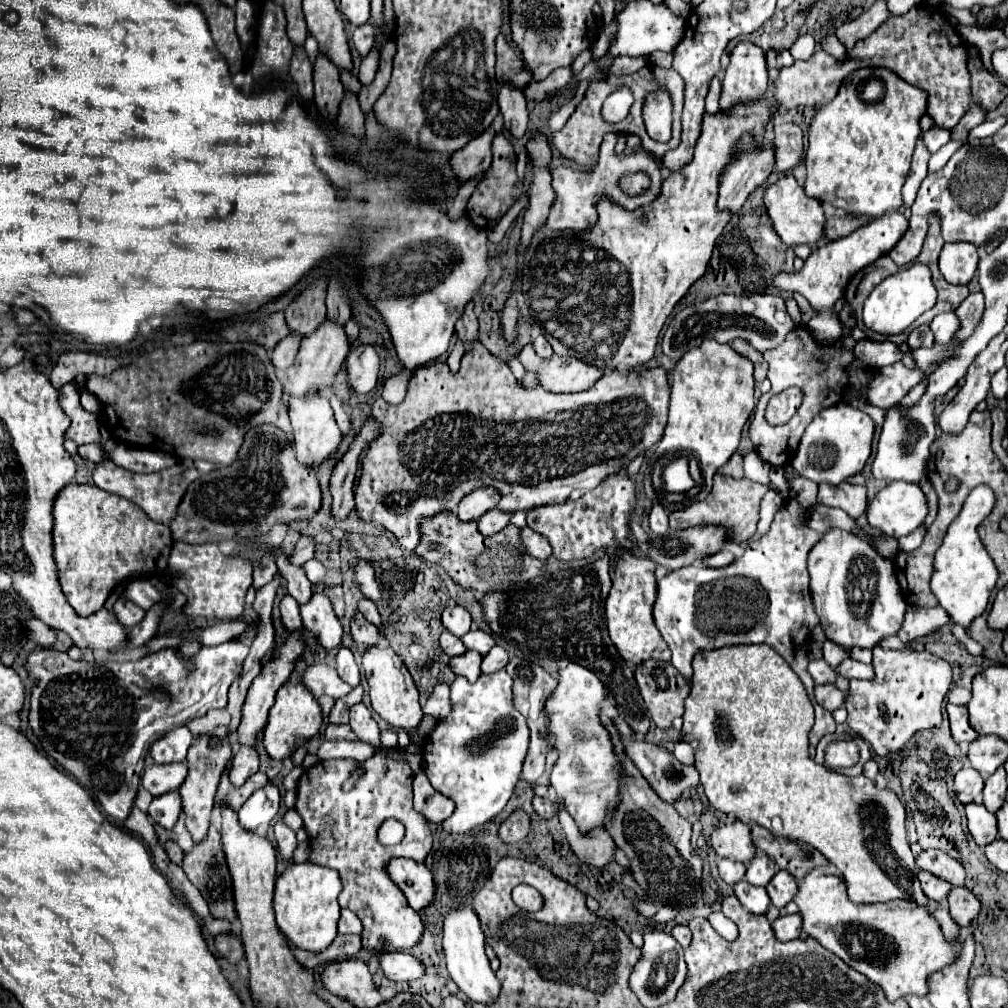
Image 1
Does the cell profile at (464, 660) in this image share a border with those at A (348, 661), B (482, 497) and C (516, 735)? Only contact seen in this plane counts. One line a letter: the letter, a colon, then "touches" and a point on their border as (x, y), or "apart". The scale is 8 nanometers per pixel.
A: apart
B: apart
C: touches (467, 678)

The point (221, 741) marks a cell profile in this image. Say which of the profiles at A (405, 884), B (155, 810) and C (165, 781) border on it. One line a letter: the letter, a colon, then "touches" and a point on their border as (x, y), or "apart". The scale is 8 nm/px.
A: apart
B: touches (180, 801)
C: touches (185, 776)

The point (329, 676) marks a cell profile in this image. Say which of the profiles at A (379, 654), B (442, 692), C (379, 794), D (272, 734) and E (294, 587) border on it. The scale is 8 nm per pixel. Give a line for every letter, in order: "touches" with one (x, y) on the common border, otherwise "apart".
A: apart
B: apart
C: apart
D: touches (307, 690)
E: apart

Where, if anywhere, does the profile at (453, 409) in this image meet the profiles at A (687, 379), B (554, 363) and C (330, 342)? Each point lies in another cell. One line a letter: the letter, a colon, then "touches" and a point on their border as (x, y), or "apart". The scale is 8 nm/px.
A: touches (667, 412)
B: touches (572, 393)
C: apart

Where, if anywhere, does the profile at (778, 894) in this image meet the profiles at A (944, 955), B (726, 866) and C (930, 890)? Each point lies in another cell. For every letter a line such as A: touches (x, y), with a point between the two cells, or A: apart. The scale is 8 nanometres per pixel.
A: touches (796, 891)
B: apart
C: apart

